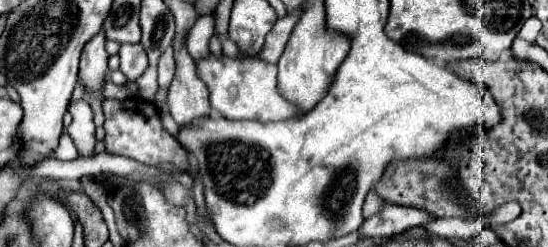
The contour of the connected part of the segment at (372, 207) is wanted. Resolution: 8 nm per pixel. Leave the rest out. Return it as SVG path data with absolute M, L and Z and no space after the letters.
M367 193L367 197L365 197L365 203L363 203L363 217L367 219L367 217L373 217L373 215L377 215L381 209L383 209L383 199L377 195L377 193Z

